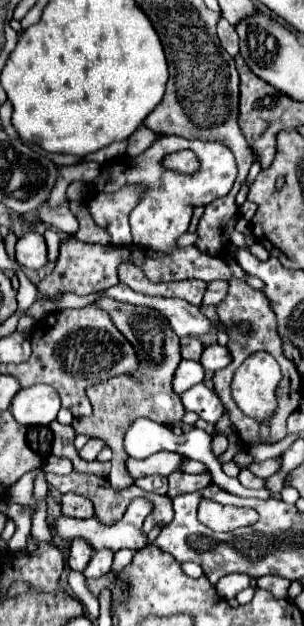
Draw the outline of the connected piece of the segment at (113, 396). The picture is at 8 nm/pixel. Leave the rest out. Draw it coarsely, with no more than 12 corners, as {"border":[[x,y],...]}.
{"border":[[100,298],[138,368],[90,386],[78,434],[112,448],[108,480],[134,484],[122,438],[134,418],[176,424],[178,336],[160,312]]}

